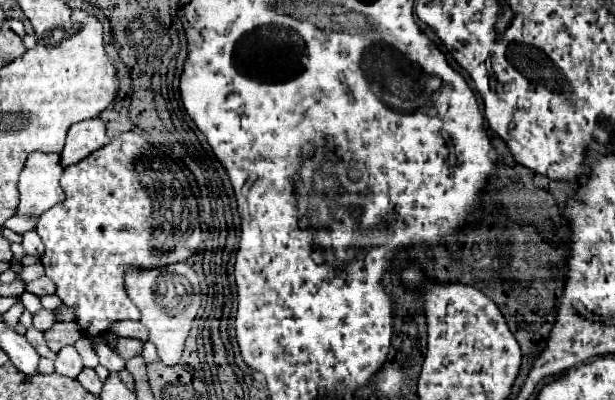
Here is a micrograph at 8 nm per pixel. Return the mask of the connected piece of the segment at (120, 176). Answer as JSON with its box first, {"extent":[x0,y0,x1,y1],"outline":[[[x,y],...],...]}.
{"extent":[37,131,201,335],"outline":[[[129,131],[129,133],[123,133],[119,135],[117,139],[113,139],[111,143],[107,143],[105,147],[93,151],[93,155],[87,155],[81,163],[75,163],[75,165],[69,165],[65,167],[63,175],[61,175],[61,187],[65,191],[65,201],[51,207],[49,211],[45,211],[39,221],[37,221],[37,235],[43,239],[43,245],[45,245],[45,253],[41,257],[43,265],[45,265],[45,275],[55,283],[57,287],[57,297],[75,309],[75,315],[77,315],[77,325],[81,327],[81,331],[85,335],[101,335],[107,331],[107,325],[117,321],[117,319],[139,319],[139,311],[137,307],[131,303],[131,299],[127,297],[125,293],[125,287],[123,287],[123,273],[125,273],[125,267],[129,265],[137,265],[137,267],[159,267],[159,265],[169,265],[169,263],[179,263],[179,261],[185,261],[189,259],[197,249],[199,249],[199,243],[201,243],[201,227],[199,227],[199,209],[197,209],[197,201],[191,193],[191,187],[189,187],[189,181],[187,177],[183,175],[183,171],[175,165],[175,161],[171,163],[169,161],[169,155],[163,153],[161,149],[153,147],[147,139],[143,139],[141,133],[137,131]]]}

